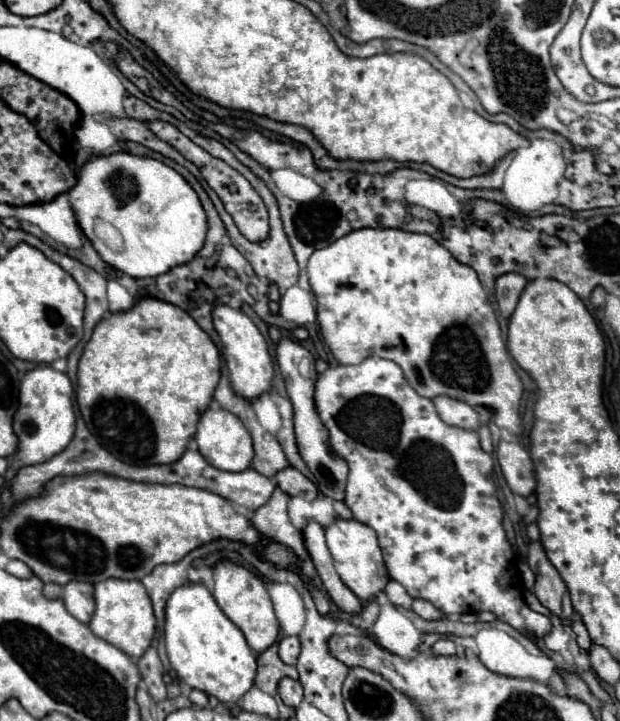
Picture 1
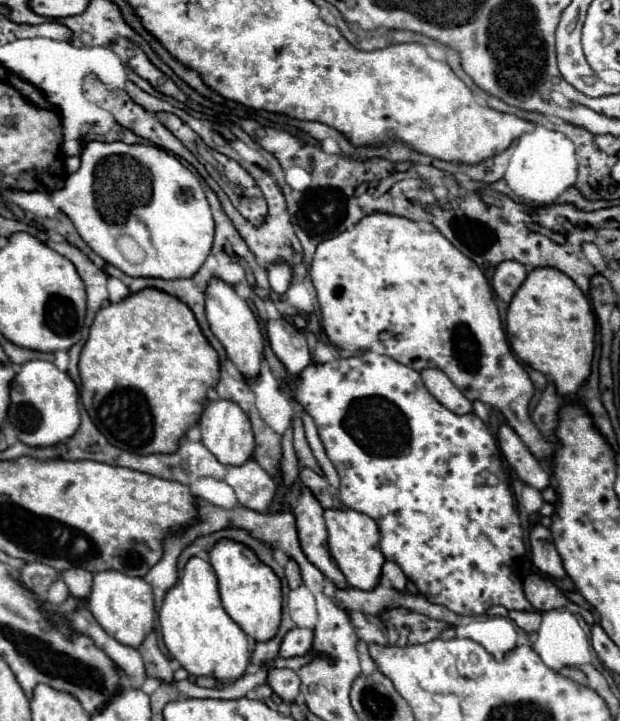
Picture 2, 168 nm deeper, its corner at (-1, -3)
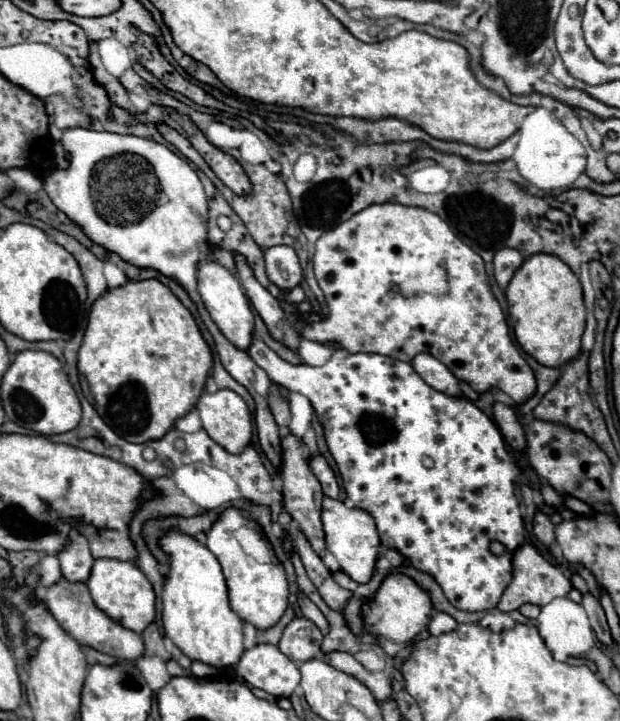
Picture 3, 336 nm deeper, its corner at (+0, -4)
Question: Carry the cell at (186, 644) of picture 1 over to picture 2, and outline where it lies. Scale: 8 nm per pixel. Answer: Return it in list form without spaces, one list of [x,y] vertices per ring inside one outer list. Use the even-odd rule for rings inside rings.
[[[200,558],[188,560],[178,584],[166,594],[158,618],[170,656],[178,660],[190,676],[206,676],[214,678],[216,682],[230,684],[246,672],[250,664],[248,638],[224,612],[218,596],[218,582],[208,562]]]

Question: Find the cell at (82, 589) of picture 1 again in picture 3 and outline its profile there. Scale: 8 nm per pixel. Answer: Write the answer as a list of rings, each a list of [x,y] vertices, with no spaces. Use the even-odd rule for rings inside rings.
[[[73,527],[67,535],[67,545],[57,555],[61,563],[63,577],[69,577],[69,581],[87,581],[91,567],[93,567],[93,555],[89,551],[87,537],[79,533],[77,527]]]

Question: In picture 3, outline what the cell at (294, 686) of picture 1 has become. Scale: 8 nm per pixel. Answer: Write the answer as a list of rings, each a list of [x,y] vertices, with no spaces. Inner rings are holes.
[[[261,643],[247,649],[237,665],[233,665],[237,677],[241,677],[251,687],[263,689],[277,697],[289,697],[299,685],[299,667],[287,655],[279,651],[277,645]]]

